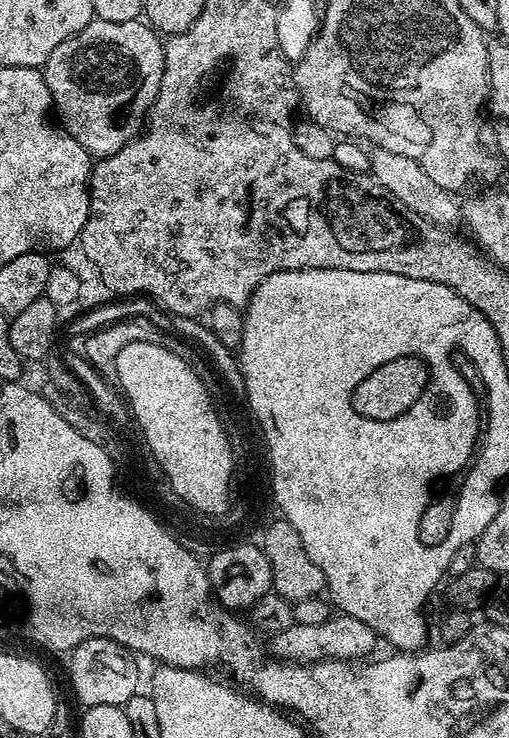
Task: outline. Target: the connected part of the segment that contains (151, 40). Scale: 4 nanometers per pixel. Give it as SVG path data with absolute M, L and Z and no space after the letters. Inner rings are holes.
M95 18L78 34L71 36L66 42L62 42L50 54L50 58L44 63L42 69L44 81L52 95L52 107L55 115L60 115L59 123L65 132L69 134L87 150L93 158L103 158L122 150L142 128L142 121L147 117L152 103L156 100L158 90L162 86L162 74L164 73L164 45L155 28L143 19L130 22L106 22ZM80 40L106 40L116 42L126 54L132 54L132 58L142 66L142 76L146 78L144 86L138 92L126 90L124 92L112 92L102 86L92 86L96 80L88 80L88 66L80 66L78 58L82 58L82 50L88 46L88 42Z

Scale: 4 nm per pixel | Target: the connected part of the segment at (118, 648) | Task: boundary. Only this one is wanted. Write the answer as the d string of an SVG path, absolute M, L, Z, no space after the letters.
M92 636L89 640L82 641L77 648L72 649L67 660L68 676L72 679L72 692L81 700L84 708L114 706L115 704L122 706L131 696L137 695L139 688L136 687L140 684L140 668L136 665L137 657L118 642L114 642L110 638Z

